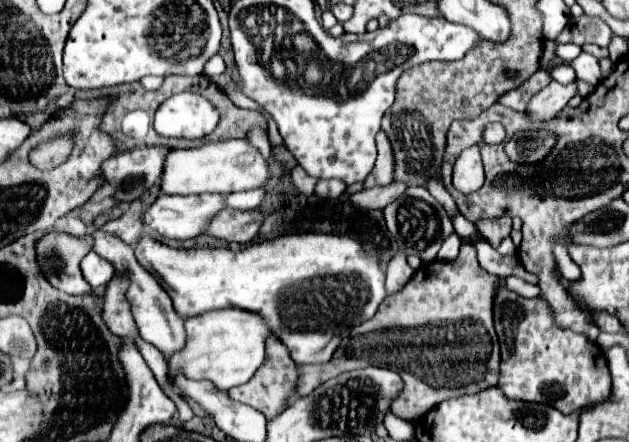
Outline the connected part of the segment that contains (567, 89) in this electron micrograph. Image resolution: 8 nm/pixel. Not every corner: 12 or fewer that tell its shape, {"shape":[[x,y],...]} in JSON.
{"shape":[[551,81],[527,105],[531,119],[551,119],[577,85]]}

